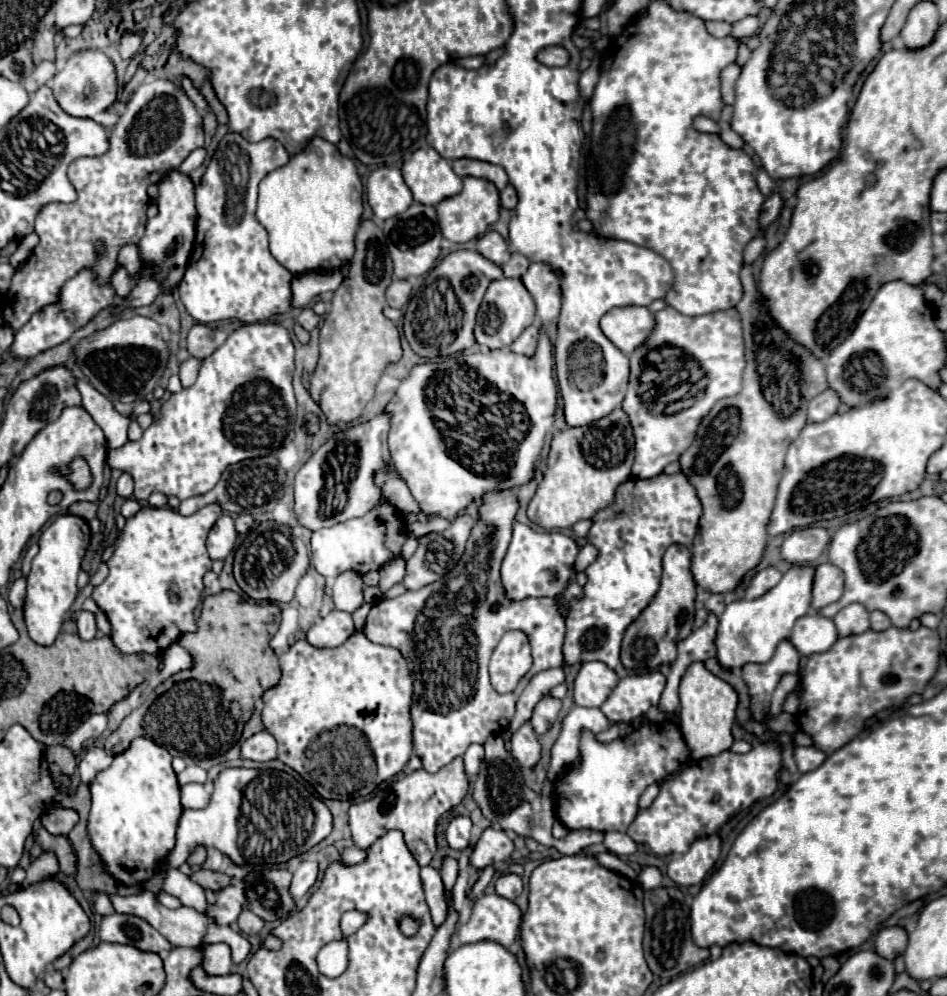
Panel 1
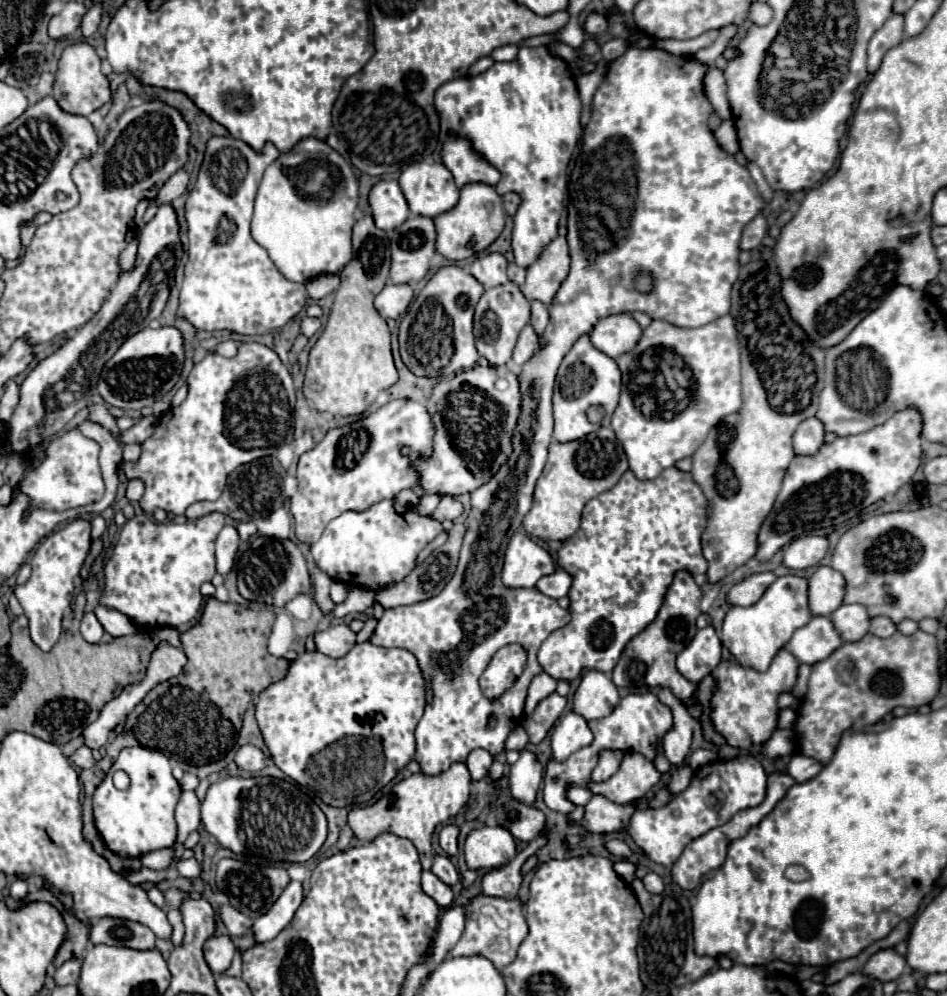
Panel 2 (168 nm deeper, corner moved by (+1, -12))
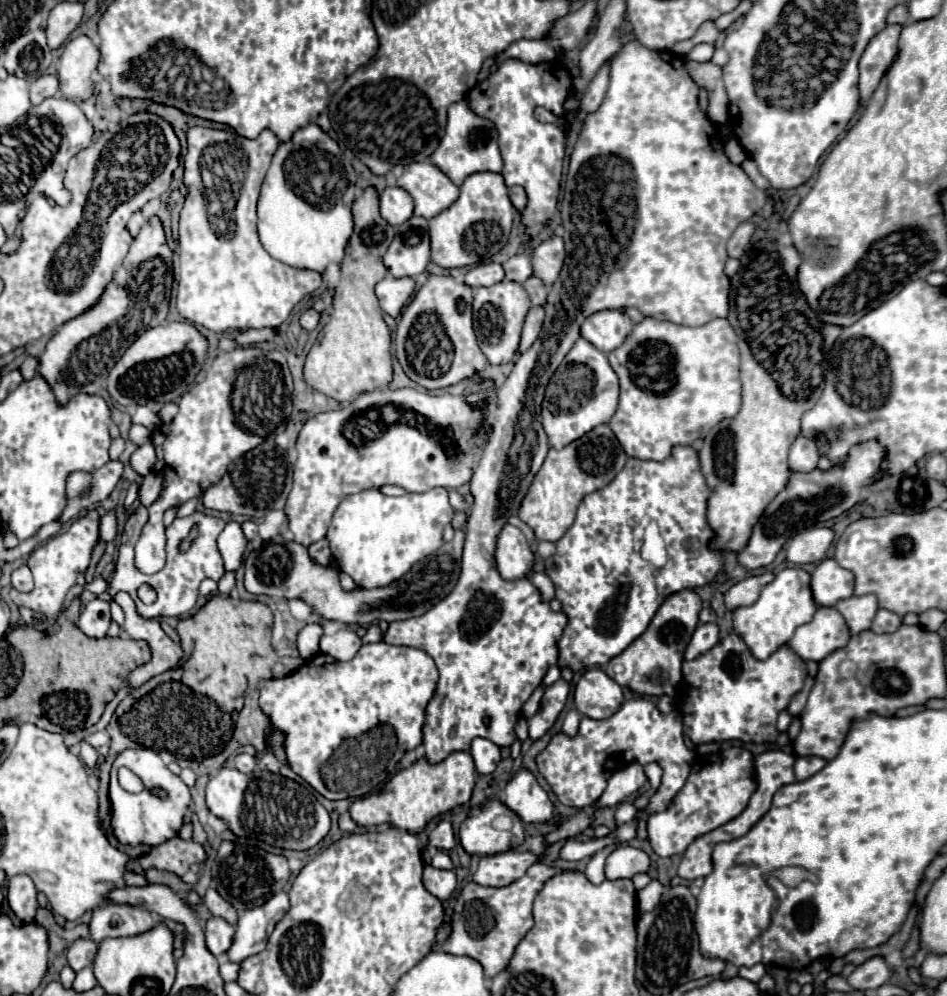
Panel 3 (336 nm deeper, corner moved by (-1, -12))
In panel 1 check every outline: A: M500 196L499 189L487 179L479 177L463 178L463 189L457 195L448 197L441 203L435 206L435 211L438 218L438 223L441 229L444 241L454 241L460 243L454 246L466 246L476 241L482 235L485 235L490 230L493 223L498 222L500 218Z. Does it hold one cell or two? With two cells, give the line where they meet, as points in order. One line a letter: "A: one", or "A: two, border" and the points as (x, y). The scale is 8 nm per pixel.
A: one

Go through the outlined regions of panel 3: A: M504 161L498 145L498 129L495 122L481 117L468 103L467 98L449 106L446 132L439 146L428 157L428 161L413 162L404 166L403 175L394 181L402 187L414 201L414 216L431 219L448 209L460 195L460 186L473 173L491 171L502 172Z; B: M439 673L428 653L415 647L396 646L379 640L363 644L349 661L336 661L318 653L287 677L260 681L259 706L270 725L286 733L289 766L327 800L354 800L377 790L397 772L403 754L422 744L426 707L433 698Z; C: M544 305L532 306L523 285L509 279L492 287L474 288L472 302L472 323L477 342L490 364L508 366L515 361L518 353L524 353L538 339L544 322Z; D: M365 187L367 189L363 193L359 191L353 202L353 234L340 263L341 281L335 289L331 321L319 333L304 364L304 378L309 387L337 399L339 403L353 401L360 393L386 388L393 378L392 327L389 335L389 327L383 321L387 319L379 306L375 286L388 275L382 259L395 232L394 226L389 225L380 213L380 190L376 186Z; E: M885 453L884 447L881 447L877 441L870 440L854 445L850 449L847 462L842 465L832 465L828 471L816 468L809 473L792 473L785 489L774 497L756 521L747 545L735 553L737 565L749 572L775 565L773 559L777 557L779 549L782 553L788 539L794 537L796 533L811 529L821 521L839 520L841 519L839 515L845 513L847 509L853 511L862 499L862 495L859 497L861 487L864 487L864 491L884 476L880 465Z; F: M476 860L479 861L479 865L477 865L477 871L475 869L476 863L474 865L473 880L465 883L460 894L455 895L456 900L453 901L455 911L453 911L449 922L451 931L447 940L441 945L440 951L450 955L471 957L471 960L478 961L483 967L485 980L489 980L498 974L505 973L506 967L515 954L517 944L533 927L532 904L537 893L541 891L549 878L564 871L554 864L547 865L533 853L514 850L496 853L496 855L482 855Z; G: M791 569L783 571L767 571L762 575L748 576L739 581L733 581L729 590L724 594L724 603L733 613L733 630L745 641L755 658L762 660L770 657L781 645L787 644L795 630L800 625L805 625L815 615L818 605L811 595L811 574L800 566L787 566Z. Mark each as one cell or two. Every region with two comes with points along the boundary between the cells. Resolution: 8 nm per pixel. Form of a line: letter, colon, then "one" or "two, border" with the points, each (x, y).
A: two, border (427, 161), (440, 168), (459, 186)
B: one
C: two, border (531, 305), (524, 316), (517, 347), (518, 352)
D: one
E: one
F: two, border (538, 859), (521, 876), (509, 884), (488, 886), (472, 881)
G: two, border (775, 571), (773, 578), (760, 591), (757, 598), (751, 604), (739, 606), (732, 611)

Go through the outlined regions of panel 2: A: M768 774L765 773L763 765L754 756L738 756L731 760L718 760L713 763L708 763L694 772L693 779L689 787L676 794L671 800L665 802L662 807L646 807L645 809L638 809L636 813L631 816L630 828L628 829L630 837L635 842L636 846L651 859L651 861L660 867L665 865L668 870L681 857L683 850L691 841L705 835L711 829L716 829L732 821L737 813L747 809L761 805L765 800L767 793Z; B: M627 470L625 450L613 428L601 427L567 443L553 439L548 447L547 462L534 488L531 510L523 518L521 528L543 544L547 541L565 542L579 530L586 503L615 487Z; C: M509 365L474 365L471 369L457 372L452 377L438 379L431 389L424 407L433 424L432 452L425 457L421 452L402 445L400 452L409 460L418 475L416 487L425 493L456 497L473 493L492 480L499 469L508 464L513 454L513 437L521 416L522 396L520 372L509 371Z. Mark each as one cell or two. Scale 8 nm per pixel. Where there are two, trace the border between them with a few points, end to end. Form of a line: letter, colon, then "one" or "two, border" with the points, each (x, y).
A: one
B: one
C: one

